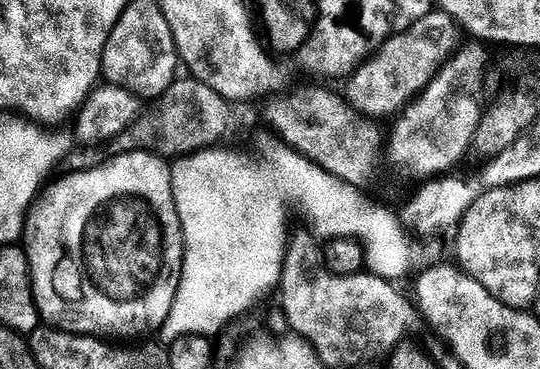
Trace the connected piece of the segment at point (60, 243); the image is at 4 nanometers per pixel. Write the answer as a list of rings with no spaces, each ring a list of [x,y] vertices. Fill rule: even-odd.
[[[131,152],[109,159],[108,164],[100,163],[87,171],[71,172],[64,180],[59,180],[51,189],[48,187],[31,205],[25,221],[25,231],[21,237],[25,245],[26,264],[30,273],[31,295],[40,321],[48,328],[58,328],[60,332],[73,332],[76,336],[94,338],[115,338],[111,336],[143,336],[163,327],[165,318],[175,301],[179,289],[179,279],[183,273],[183,227],[177,214],[175,195],[171,185],[172,165],[164,157],[152,152]]]

